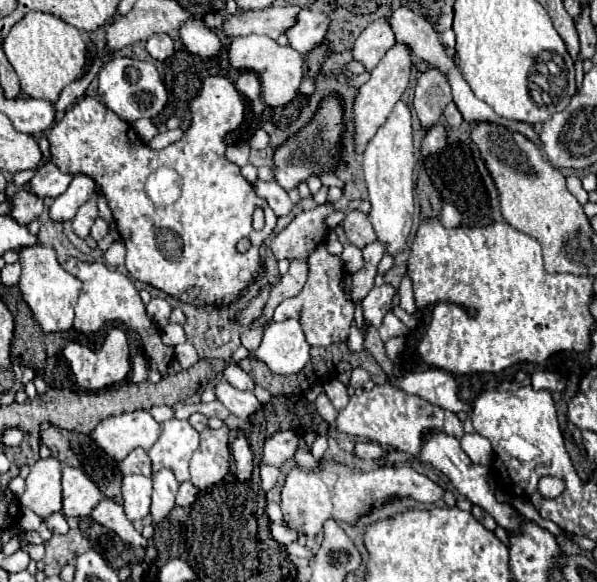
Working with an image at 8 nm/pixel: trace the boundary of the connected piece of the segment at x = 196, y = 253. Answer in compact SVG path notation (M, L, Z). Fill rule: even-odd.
M204 79L198 97L190 105L190 111L190 129L178 143L172 143L160 151L144 145L130 123L122 121L118 115L114 115L114 111L110 111L94 97L82 97L76 105L68 107L64 117L50 127L46 137L50 141L50 161L62 173L88 175L96 183L96 191L108 201L116 219L118 233L126 245L126 269L130 277L142 283L150 283L176 299L184 299L184 303L200 307L210 303L230 303L252 283L262 265L258 249L262 241L274 231L276 215L270 211L264 199L254 195L254 187L240 175L240 167L226 161L224 157L224 135L236 129L244 119L244 101L230 79ZM158 169L166 169L166 193L162 193L166 197L154 199L146 189L146 181ZM256 207L262 207L266 217L266 223L260 231L252 227L252 213ZM242 237L252 241L252 249L246 253L236 251L236 243Z

